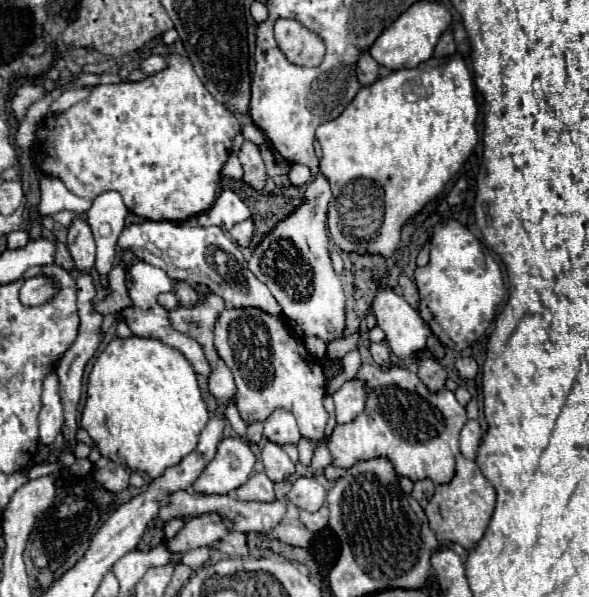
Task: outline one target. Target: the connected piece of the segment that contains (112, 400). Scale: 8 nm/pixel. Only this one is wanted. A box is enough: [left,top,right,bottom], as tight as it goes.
[82,338,208,480]

